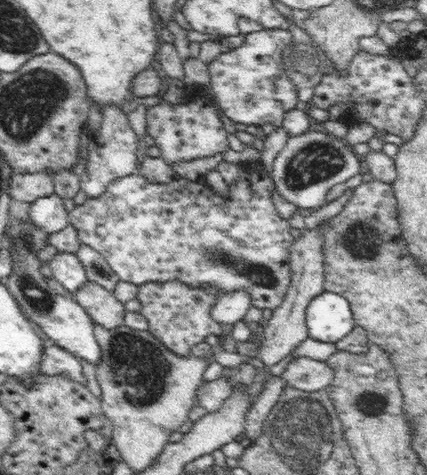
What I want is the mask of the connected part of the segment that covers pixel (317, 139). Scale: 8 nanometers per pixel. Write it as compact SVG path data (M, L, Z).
M306 131L302 135L288 138L287 145L273 161L271 178L275 189L296 207L320 208L326 204L324 198L334 185L344 183L360 173L360 158L342 139L329 133Z

